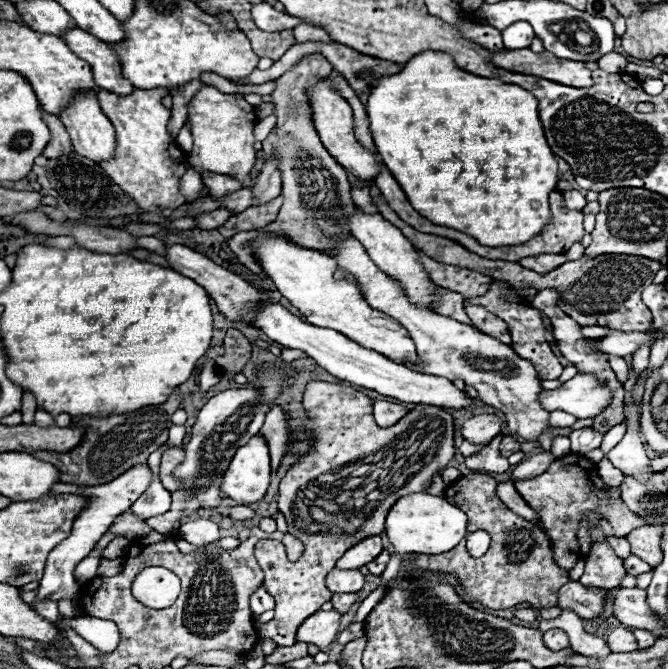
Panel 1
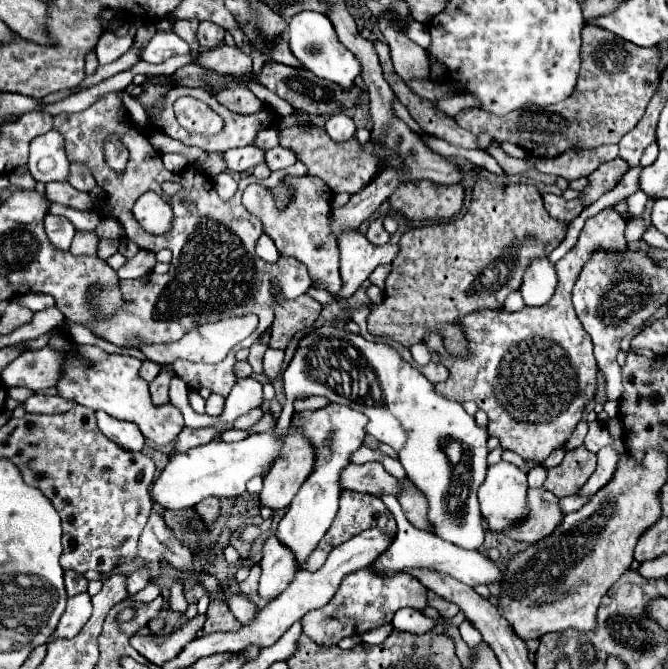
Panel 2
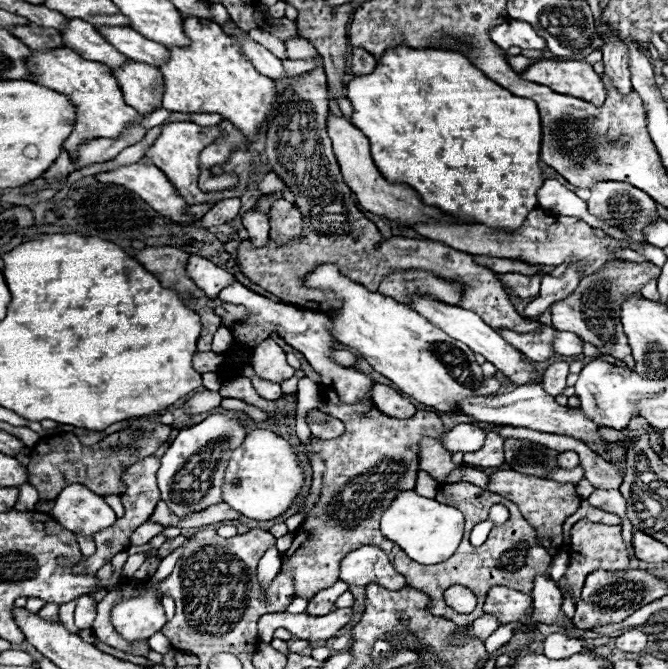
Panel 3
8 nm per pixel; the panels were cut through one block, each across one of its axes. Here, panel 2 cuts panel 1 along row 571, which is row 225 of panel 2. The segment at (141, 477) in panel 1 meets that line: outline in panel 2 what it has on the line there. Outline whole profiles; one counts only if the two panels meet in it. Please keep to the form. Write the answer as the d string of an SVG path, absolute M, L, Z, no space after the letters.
M48 214L46 220L44 220L44 226L46 226L46 234L48 234L48 240L62 252L68 252L70 250L70 244L72 244L72 238L76 234L76 228L70 220L66 220L64 216L54 216L54 214Z

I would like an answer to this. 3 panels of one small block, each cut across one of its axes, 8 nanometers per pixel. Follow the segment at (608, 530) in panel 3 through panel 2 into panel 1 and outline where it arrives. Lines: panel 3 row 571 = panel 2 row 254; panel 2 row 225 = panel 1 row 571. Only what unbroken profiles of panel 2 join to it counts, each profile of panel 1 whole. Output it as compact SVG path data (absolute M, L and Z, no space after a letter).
M592 528L592 550L586 554L586 570L580 582L600 586L600 588L616 588L620 584L620 578L626 574L622 560L610 550L610 546L602 540L602 532Z

